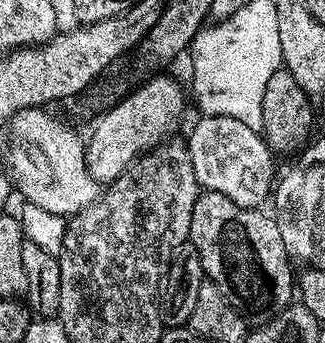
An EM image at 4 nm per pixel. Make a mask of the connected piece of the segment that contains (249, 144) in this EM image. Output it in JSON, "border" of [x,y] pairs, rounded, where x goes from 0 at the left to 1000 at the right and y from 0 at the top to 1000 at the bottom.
{"border":[[[625,335],[600,359],[600,373],[588,382],[588,397],[572,397],[575,443],[594,481],[594,504],[606,516],[615,548],[625,557],[665,557],[705,586],[717,586],[745,603],[806,606],[809,589],[825,589],[840,557],[840,519],[834,522],[834,461],[840,443],[822,426],[806,391],[745,353],[717,353],[717,341],[668,341],[665,335]]]}

